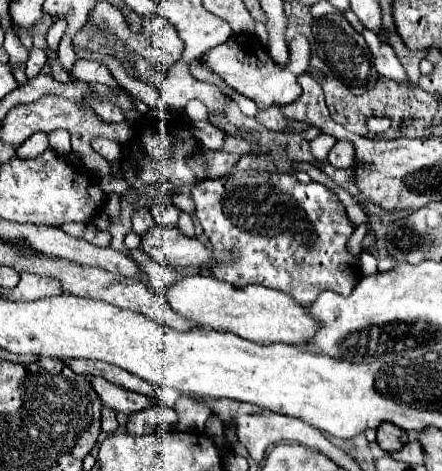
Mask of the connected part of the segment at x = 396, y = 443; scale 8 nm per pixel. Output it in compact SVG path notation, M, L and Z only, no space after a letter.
M384 422L382 426L378 426L378 438L376 440L378 440L382 450L394 452L406 444L408 434L400 426L392 426L392 422Z

